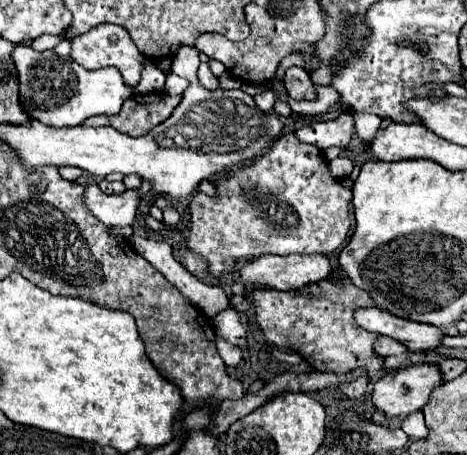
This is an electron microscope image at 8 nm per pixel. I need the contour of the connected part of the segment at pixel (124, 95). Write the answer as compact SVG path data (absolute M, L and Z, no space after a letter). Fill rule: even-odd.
M16 46L14 62L18 68L18 76L20 76L20 102L22 102L22 106L28 110L28 114L32 118L36 118L48 126L56 126L56 128L80 126L80 122L84 122L86 118L96 116L96 114L114 116L120 112L122 102L132 98L132 94L134 94L134 88L130 88L126 82L122 82L116 68L100 68L100 70L88 72L80 64L70 60L68 56L58 56L54 50L34 52L30 46Z

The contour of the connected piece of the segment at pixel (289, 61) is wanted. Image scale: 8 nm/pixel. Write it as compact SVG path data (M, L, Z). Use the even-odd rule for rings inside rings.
M292 54L292 56L284 58L284 60L282 60L282 66L278 68L278 74L276 74L276 78L282 78L282 76L284 76L284 72L286 72L290 66L304 66L304 60L302 60L302 56L300 56L300 54Z

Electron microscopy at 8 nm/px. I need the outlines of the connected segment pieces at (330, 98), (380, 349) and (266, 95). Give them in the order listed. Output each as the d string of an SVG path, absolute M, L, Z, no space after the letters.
M314 86L316 88L316 98L314 100L304 100L296 102L290 100L290 108L296 114L324 114L332 104L338 102L338 92L332 86Z
M378 336L378 340L374 342L374 350L376 350L376 354L380 354L380 356L394 356L394 354L402 354L404 350L406 350L406 346L404 344L400 344L400 342L396 342L394 338L388 338L388 336Z
M262 90L260 94L256 94L256 96L254 96L254 100L256 100L256 104L258 104L258 108L260 108L260 110L270 112L270 110L272 110L272 106L274 106L274 102L276 102L276 96L274 96L274 92L272 92L272 90Z

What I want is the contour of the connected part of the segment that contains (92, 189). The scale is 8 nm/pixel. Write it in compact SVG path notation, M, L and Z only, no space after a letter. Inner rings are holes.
M90 184L86 186L84 202L86 202L86 208L106 226L124 228L124 226L132 226L136 218L136 210L146 190L148 188L144 188L142 184L138 190L126 190L122 194L108 196L98 188L98 184Z

